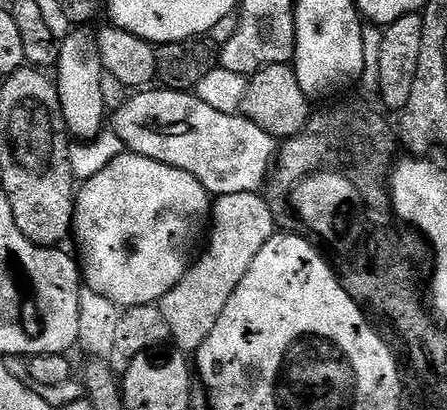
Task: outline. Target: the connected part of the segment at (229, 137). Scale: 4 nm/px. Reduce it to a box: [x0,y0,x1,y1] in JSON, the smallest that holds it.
[111,87,279,195]

